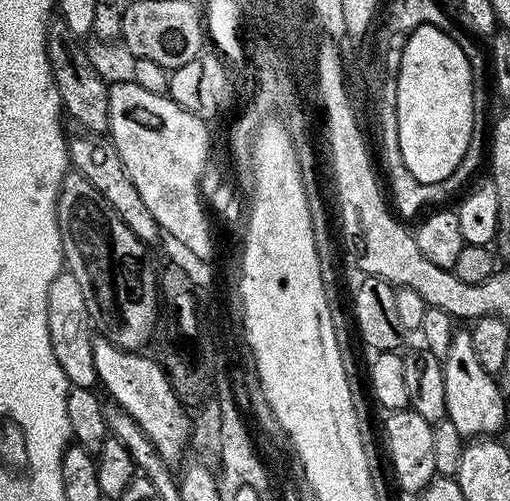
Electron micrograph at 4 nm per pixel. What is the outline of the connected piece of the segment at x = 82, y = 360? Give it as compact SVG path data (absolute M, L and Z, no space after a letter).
M61 269L58 277L54 277L54 281L50 281L50 289L46 293L46 321L50 329L52 352L58 365L62 365L62 373L66 373L69 384L74 387L95 388L98 380L94 369L94 347L92 345L94 328L88 318L86 297L82 297L82 285L78 285L78 280L67 269Z

